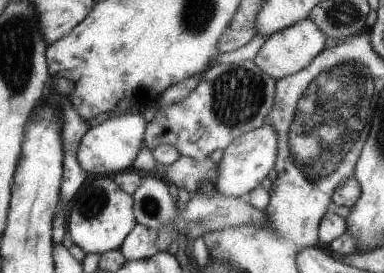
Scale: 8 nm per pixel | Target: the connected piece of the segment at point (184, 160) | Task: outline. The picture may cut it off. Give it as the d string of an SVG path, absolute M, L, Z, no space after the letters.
M180 156L172 165L166 166L166 175L162 179L172 183L178 189L186 189L190 193L196 194L202 181L210 181L212 184L216 182L218 162L212 161L210 156L202 161Z

